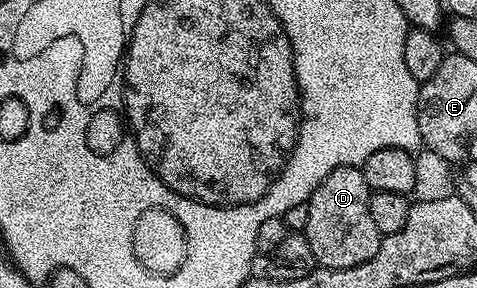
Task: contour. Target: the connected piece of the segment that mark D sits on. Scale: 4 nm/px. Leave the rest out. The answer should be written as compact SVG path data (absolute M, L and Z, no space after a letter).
M338 166L314 190L308 199L308 213L303 234L314 250L314 258L321 268L349 268L358 266L378 254L381 242L378 226L370 219L368 197L370 189L359 167Z

